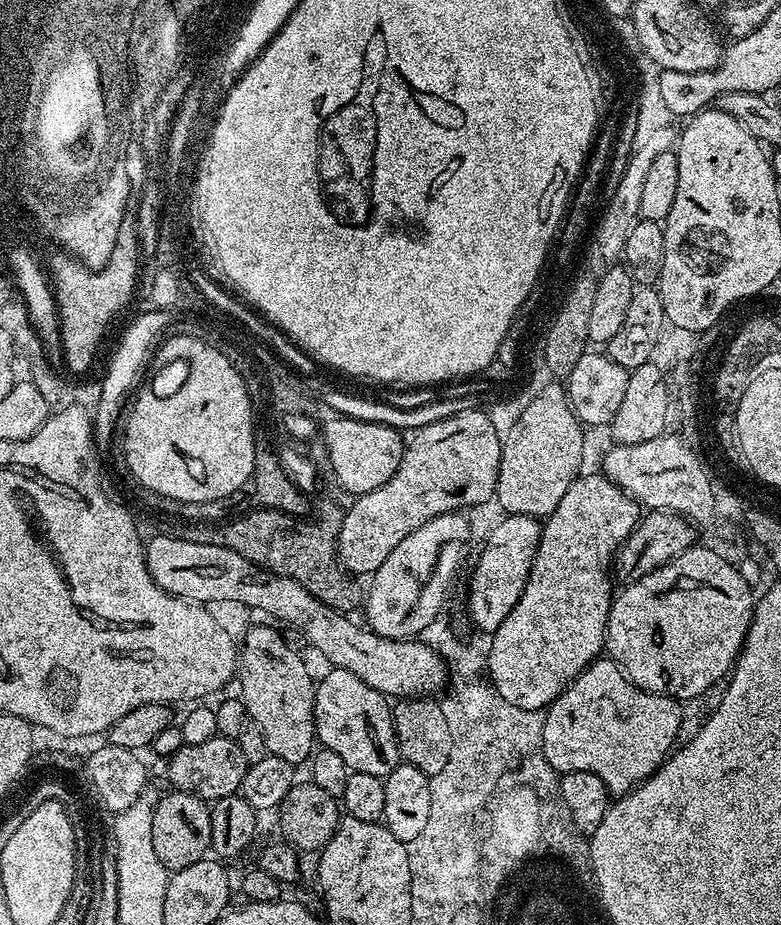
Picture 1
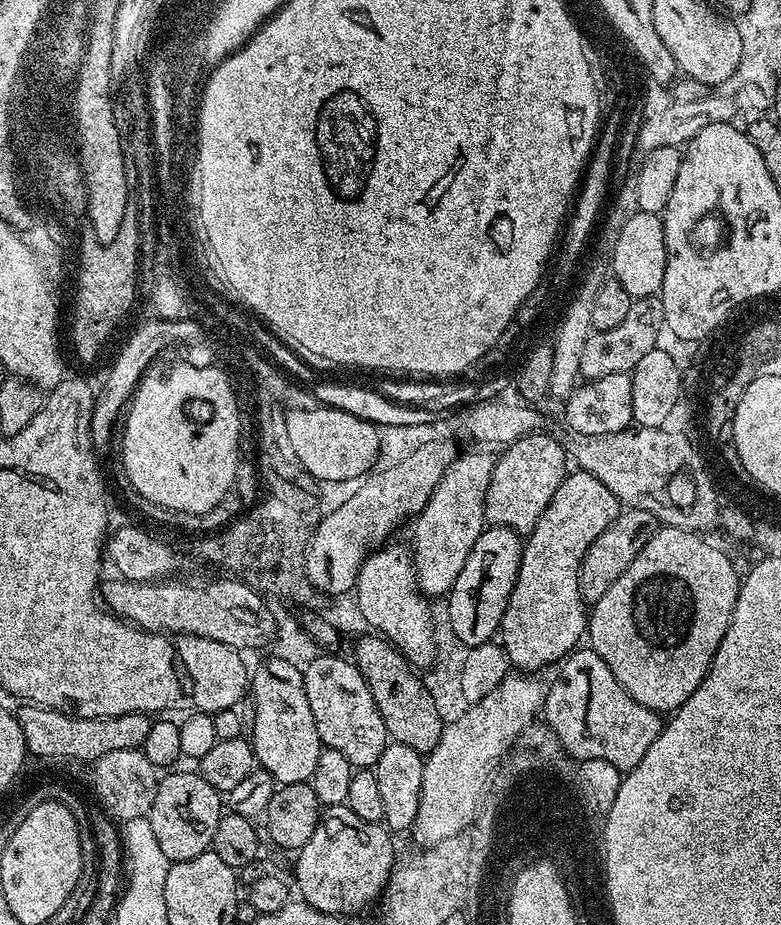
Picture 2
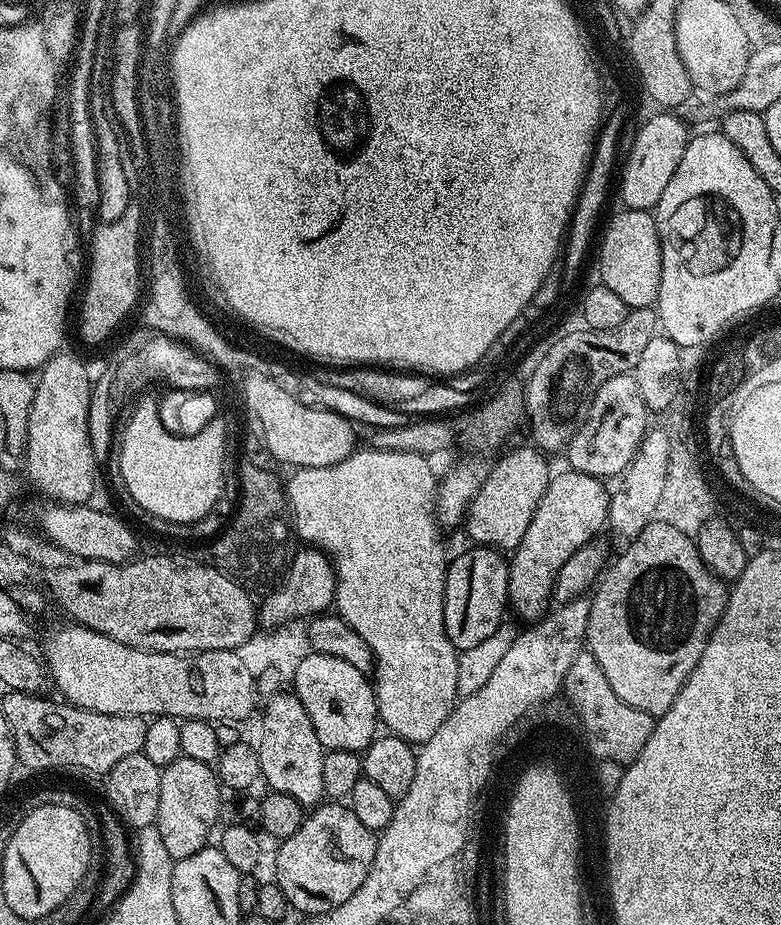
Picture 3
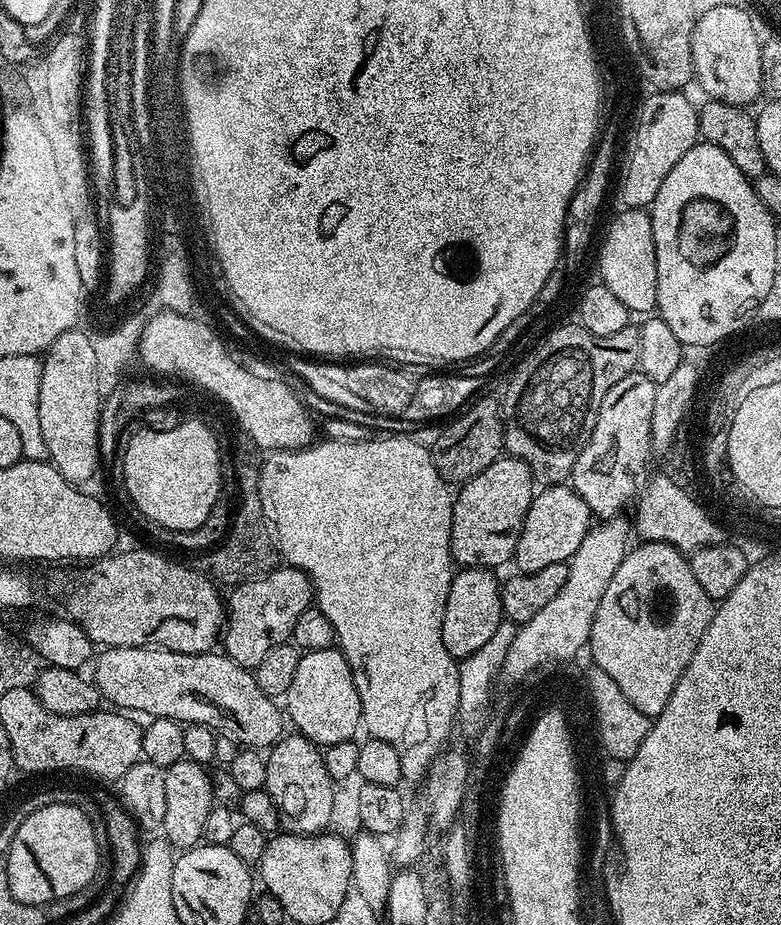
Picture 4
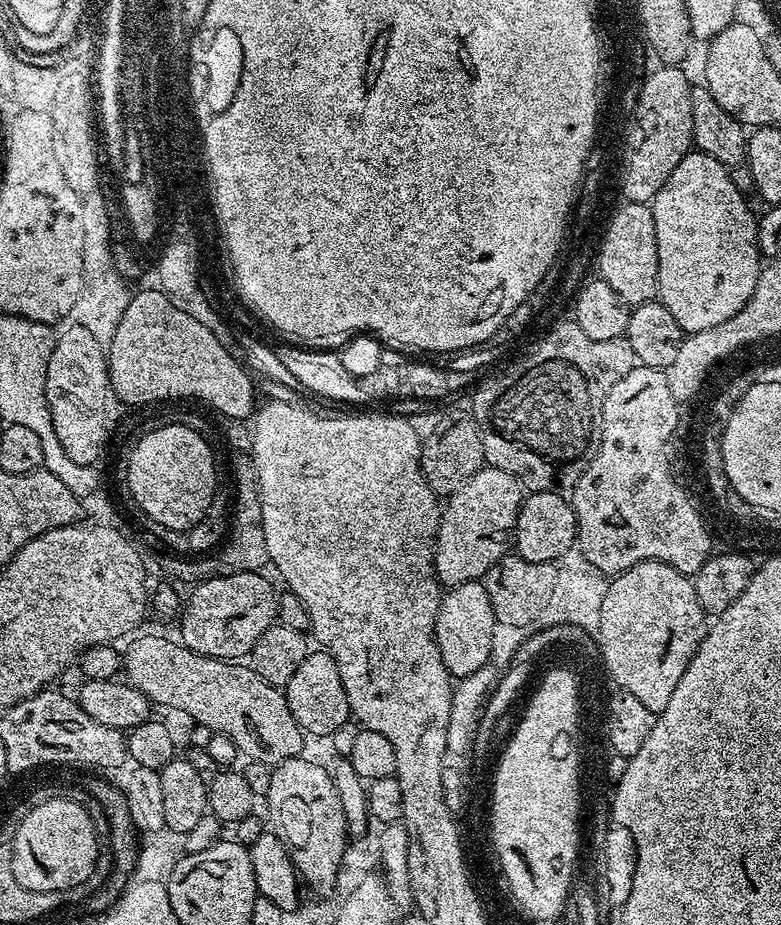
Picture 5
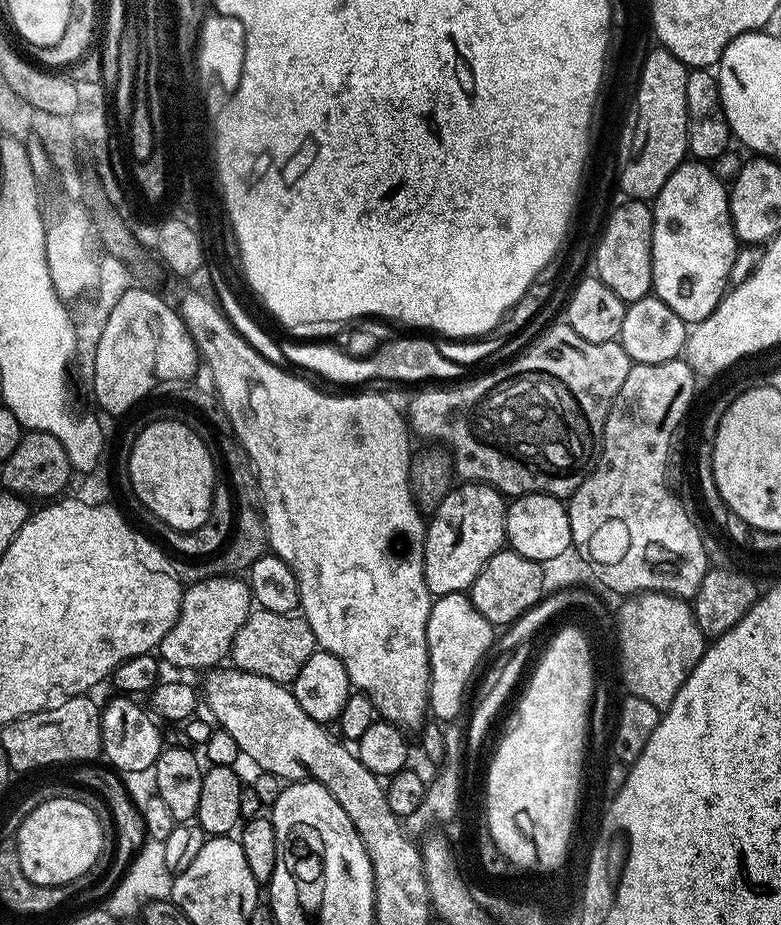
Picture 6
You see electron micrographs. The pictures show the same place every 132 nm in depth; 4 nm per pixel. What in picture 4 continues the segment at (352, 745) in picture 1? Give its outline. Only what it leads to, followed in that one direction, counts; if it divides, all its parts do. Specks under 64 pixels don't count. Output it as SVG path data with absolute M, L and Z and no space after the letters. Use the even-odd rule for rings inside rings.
M339 647L319 648L313 652L305 651L301 655L298 662L298 670L294 670L294 682L290 682L290 690L286 693L286 701L288 700L288 712L286 708L286 716L297 733L305 736L317 746L327 746L329 744L337 744L338 742L346 742L353 739L362 728L360 718L360 699L358 698L358 690L354 686L354 678L352 671L348 665L348 659L344 657L344 653Z

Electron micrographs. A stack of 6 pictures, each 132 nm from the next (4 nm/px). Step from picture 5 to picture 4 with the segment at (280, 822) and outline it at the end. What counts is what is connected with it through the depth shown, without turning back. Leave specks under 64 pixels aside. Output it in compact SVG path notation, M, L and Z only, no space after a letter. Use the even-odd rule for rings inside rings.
M288 734L272 745L266 756L264 788L280 809L281 817L287 818L289 833L310 836L329 827L332 811L336 808L337 785L330 774L326 774L323 751L305 736Z

